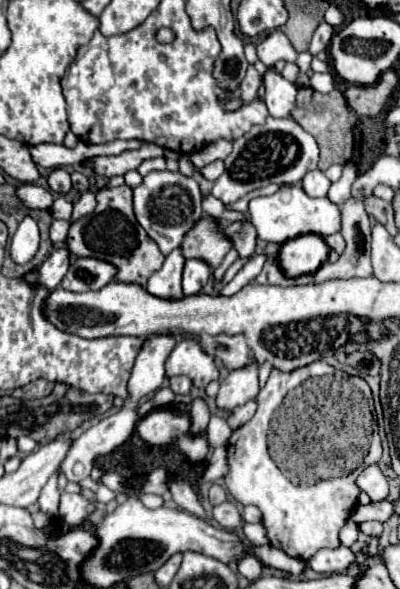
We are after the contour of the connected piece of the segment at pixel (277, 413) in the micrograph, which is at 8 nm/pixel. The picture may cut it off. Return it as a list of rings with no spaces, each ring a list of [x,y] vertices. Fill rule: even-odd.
[[[317,360],[289,374],[271,370],[271,376],[265,388],[259,392],[257,402],[259,408],[255,416],[247,424],[233,430],[227,442],[229,472],[225,476],[225,486],[229,494],[243,506],[257,506],[261,510],[263,526],[271,546],[281,548],[293,558],[309,560],[321,548],[339,548],[339,530],[345,526],[357,506],[359,488],[355,480],[369,464],[377,464],[381,460],[381,440],[373,420],[375,408],[369,384],[359,376],[349,376],[341,370],[335,370],[327,362]]]

